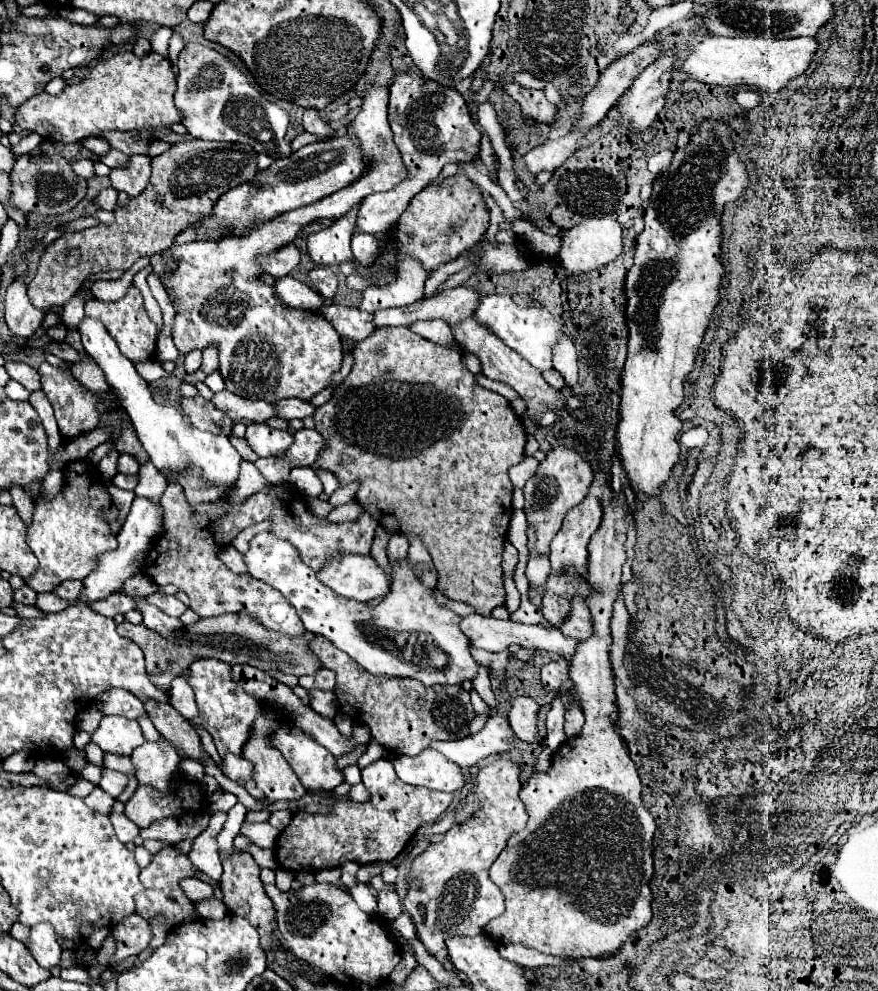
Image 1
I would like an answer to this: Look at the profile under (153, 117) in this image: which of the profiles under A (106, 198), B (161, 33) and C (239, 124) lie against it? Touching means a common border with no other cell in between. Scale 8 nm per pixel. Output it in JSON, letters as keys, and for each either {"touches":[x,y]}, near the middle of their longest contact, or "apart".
{"A":"apart","B":{"touches":[159,52]},"C":{"touches":[174,100]}}

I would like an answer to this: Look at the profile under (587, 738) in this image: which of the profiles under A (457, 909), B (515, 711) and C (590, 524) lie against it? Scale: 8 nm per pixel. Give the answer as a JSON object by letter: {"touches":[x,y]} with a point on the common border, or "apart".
{"A":{"touches":[498,856]},"B":"apart","C":{"touches":[591,538]}}

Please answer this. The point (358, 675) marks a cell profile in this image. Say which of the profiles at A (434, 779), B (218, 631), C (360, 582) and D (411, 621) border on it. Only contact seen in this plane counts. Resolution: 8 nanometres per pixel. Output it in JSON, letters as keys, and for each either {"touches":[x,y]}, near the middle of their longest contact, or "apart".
{"A":{"touches":[408,755]},"B":{"touches":[313,653]},"C":"apart","D":{"touches":[381,674]}}

